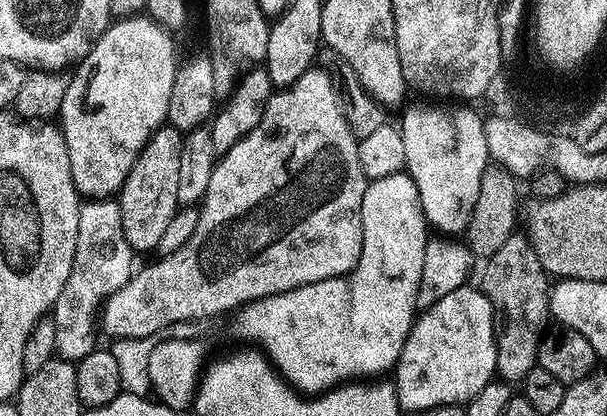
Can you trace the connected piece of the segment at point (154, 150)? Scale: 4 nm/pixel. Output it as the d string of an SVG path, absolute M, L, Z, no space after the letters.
M169 125L155 130L136 157L118 192L117 202L121 211L123 235L135 253L149 250L152 252L156 248L155 217L168 219L174 216L179 208L177 197L183 178L180 169L183 138L182 132L179 133Z

